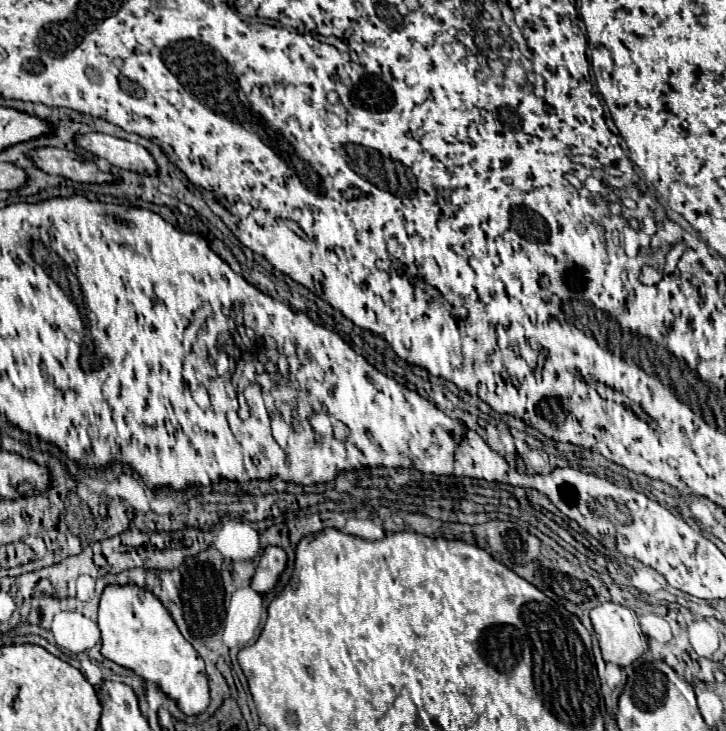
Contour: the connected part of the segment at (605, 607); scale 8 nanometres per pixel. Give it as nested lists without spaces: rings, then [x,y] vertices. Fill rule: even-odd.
[[[606,602],[590,612],[596,638],[606,662],[618,666],[630,666],[648,648],[648,638],[642,634],[636,612]]]

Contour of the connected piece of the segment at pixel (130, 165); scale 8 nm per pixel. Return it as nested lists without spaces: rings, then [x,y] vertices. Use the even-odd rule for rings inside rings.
[[[100,132],[76,136],[76,142],[88,152],[92,152],[94,156],[104,158],[108,164],[116,168],[132,170],[142,176],[156,176],[160,170],[156,160],[150,156],[150,152],[140,144],[120,140],[108,134],[100,134]]]

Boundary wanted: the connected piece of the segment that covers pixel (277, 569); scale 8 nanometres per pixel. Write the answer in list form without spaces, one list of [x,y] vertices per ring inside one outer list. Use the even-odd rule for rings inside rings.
[[[268,546],[260,556],[260,562],[256,566],[256,574],[250,582],[250,586],[258,594],[270,592],[274,588],[274,584],[278,582],[278,576],[282,574],[284,568],[286,568],[286,552],[282,548]]]

